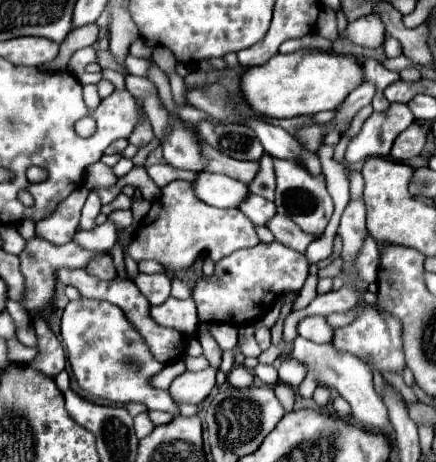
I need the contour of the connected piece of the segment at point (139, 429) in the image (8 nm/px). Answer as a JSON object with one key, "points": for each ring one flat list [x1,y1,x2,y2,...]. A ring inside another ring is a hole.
{"points":[[138,414,138,416,134,416,134,428,136,428,136,436,144,438,154,430,154,424,150,422,148,414]]}

